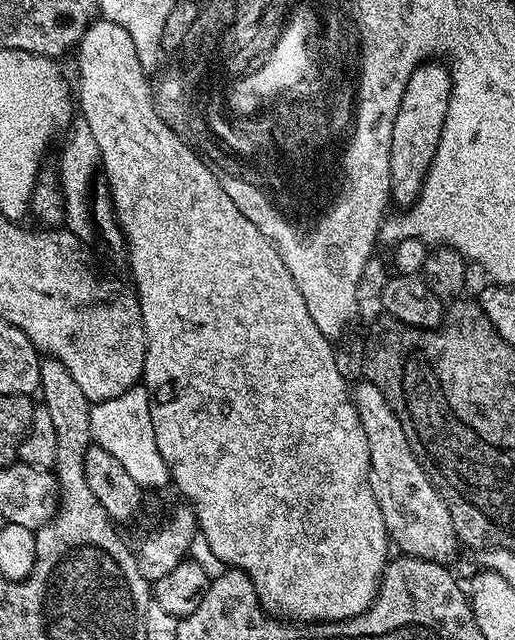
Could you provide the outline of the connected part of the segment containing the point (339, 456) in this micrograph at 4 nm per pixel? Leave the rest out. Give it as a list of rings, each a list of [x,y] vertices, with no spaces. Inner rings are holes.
[[[97,19],[89,24],[79,45],[75,49],[75,56],[78,63],[78,73],[75,80],[75,95],[79,100],[79,113],[87,119],[91,132],[95,135],[98,143],[98,155],[100,157],[100,168],[104,171],[105,177],[109,180],[108,196],[113,202],[113,212],[117,215],[117,222],[121,227],[121,232],[125,235],[127,254],[129,253],[129,269],[133,272],[132,284],[135,286],[137,301],[141,304],[141,314],[143,315],[143,327],[145,328],[145,372],[143,374],[143,384],[149,392],[149,406],[151,407],[151,427],[155,427],[155,443],[159,443],[159,455],[163,455],[163,463],[167,463],[172,484],[177,484],[177,489],[182,493],[184,500],[193,506],[193,512],[197,514],[197,527],[200,536],[207,539],[207,543],[215,550],[215,555],[223,559],[226,567],[242,569],[251,579],[251,583],[257,588],[257,594],[261,600],[261,606],[268,609],[274,617],[288,619],[294,623],[308,623],[311,621],[342,621],[348,617],[354,617],[360,613],[366,613],[373,605],[373,600],[377,597],[377,589],[381,586],[381,573],[391,560],[391,542],[389,532],[383,523],[383,511],[379,511],[379,503],[369,486],[369,448],[367,447],[367,437],[363,435],[363,423],[359,419],[359,411],[353,402],[350,382],[345,382],[345,377],[341,374],[341,369],[337,366],[337,357],[333,354],[335,349],[334,342],[328,341],[315,327],[315,319],[311,319],[311,314],[307,312],[307,303],[303,303],[303,295],[299,295],[299,287],[295,287],[295,279],[291,271],[283,263],[283,259],[277,254],[277,249],[268,237],[262,235],[259,227],[231,203],[231,195],[223,191],[220,186],[220,179],[216,172],[209,170],[205,166],[202,155],[196,148],[179,139],[179,136],[160,118],[156,111],[154,101],[154,86],[151,84],[150,74],[139,63],[139,55],[135,55],[135,46],[131,44],[127,31],[119,27],[119,23],[111,23],[104,19]]]

